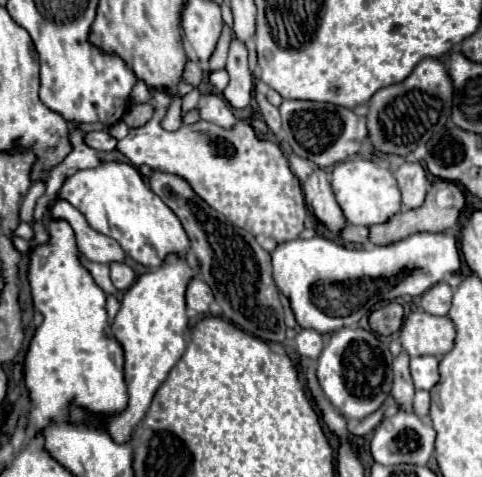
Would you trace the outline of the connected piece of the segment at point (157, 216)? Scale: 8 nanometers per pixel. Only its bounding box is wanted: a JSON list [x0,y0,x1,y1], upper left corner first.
[50,160,190,268]

